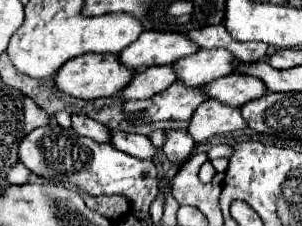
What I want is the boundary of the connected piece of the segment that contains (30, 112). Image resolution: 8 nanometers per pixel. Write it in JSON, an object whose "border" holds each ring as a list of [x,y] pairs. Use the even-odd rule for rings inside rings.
{"border":[[[23,96],[21,102],[23,102],[23,108],[25,108],[25,130],[33,130],[37,126],[51,122],[51,118],[47,118],[29,96]]]}

